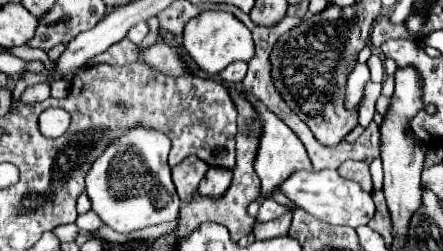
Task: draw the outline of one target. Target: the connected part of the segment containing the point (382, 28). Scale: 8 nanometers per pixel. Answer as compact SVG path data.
M381 18L373 24L373 32L371 32L371 44L373 46L381 46L385 40L391 40L391 38L409 38L413 40L413 36L409 36L409 32L405 32L405 26L403 24L397 24L393 26L389 22L389 18Z

